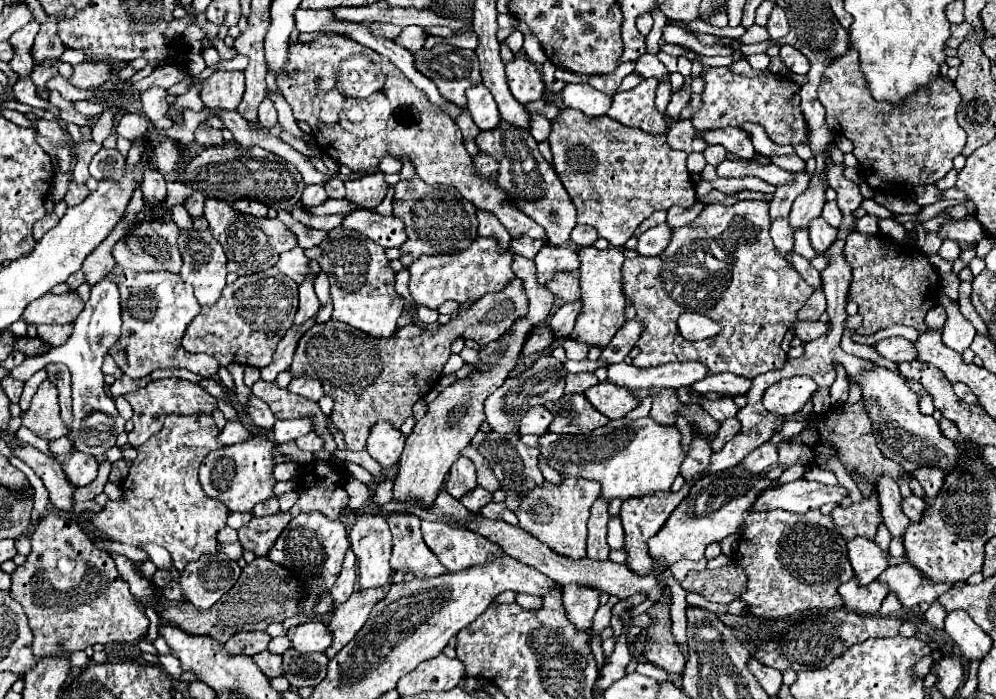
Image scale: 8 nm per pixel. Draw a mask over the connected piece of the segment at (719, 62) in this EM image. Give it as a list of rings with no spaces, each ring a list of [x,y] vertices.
[[[699,54],[696,55],[699,57],[700,63],[704,67],[725,67],[734,62],[730,56],[706,57]]]

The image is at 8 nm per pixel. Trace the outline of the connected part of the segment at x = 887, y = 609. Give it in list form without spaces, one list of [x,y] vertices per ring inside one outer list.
[[[887,595],[887,599],[883,601],[883,605],[881,605],[881,609],[879,609],[879,615],[881,617],[887,617],[887,615],[893,615],[895,611],[899,611],[901,609],[901,603],[897,601],[897,597],[895,595]]]

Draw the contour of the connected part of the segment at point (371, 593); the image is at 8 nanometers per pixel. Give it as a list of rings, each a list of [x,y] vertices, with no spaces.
[[[389,587],[383,589],[365,589],[365,591],[355,591],[341,607],[337,607],[331,615],[329,621],[329,633],[333,637],[333,643],[327,647],[325,655],[333,659],[365,625],[371,609],[375,603],[379,603],[387,595]]]

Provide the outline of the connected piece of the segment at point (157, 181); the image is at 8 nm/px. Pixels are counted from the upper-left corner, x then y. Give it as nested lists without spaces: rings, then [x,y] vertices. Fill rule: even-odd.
[[[147,163],[147,169],[143,169],[141,189],[143,189],[143,199],[147,201],[147,205],[157,205],[167,195],[165,179],[157,169],[151,169],[151,163]]]

